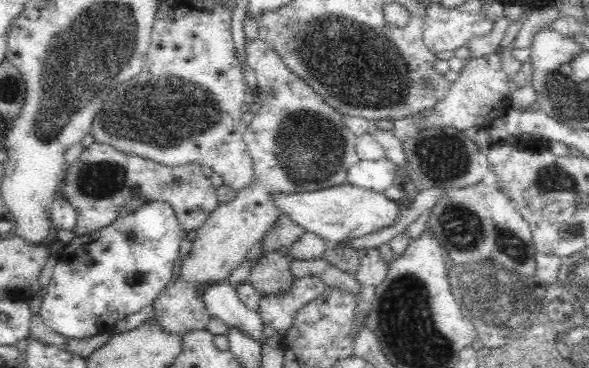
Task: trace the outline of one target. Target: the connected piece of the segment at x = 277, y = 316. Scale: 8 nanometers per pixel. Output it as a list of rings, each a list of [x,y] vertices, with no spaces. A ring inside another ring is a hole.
[[[303,275],[292,280],[288,290],[280,290],[274,294],[260,294],[258,312],[263,322],[273,326],[277,334],[282,336],[287,332],[288,326],[292,326],[296,310],[320,296],[326,287],[315,275]]]

